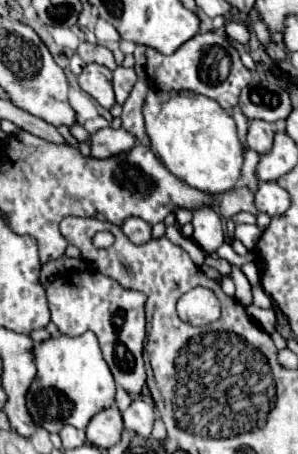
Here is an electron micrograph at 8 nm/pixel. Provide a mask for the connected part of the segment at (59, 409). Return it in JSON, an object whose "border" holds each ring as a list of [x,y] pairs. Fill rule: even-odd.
{"border":[[[87,331],[79,337],[61,335],[35,347],[37,377],[27,393],[27,407],[33,421],[49,433],[59,433],[63,425],[85,429],[93,415],[115,403],[115,381],[105,363],[97,337]]]}

